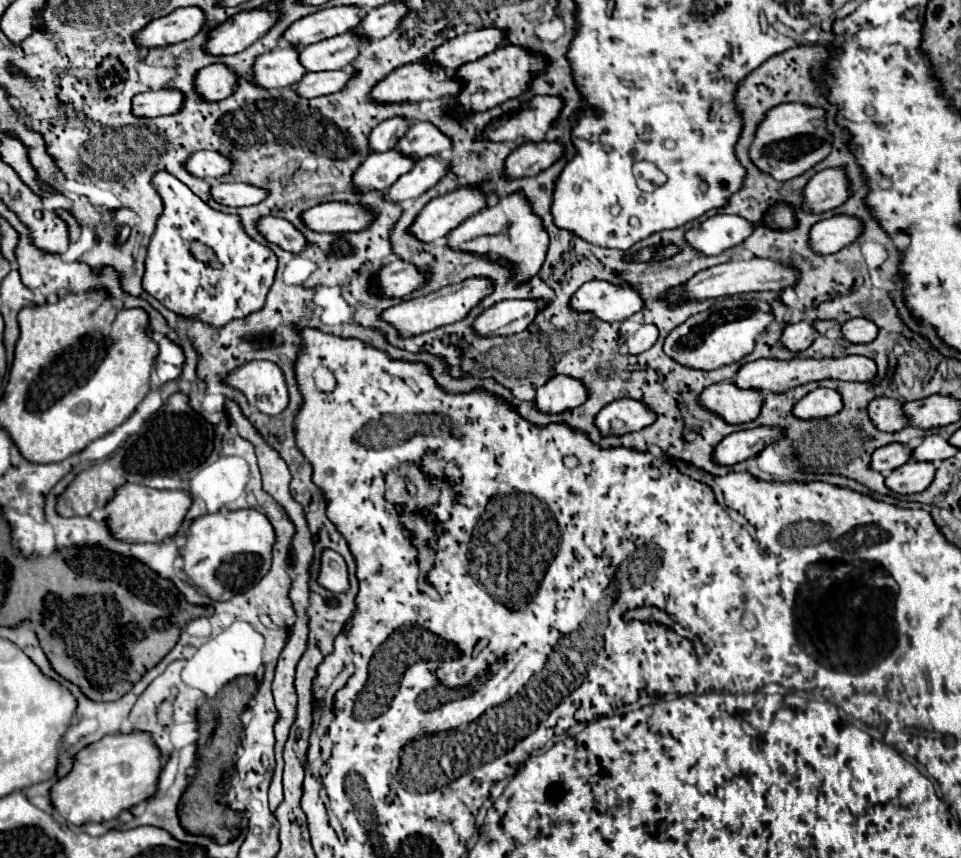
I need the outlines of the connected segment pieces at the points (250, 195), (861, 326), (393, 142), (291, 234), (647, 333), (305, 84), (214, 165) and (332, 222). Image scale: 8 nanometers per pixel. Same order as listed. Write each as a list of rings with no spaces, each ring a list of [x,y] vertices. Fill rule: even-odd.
[[[211,182],[209,194],[221,206],[231,206],[231,208],[259,204],[267,196],[263,188],[255,188],[251,184],[215,184],[215,182]]]
[[[851,318],[841,324],[841,336],[851,344],[867,344],[875,340],[879,328],[867,318]]]
[[[391,118],[381,122],[369,134],[369,154],[373,152],[387,152],[389,148],[397,146],[397,140],[407,132],[407,124],[403,118]]]
[[[259,218],[257,220],[257,232],[265,236],[267,242],[281,246],[289,252],[301,252],[305,248],[305,238],[299,230],[293,228],[287,220],[281,218]]]
[[[643,324],[635,334],[631,334],[627,338],[627,352],[635,356],[635,354],[641,354],[641,352],[649,350],[655,344],[657,336],[659,336],[659,332],[653,324]]]
[[[333,70],[333,72],[309,72],[305,74],[297,86],[293,86],[293,90],[297,92],[297,96],[301,98],[317,98],[317,96],[327,96],[333,92],[339,92],[345,82],[351,78],[353,74],[343,72],[343,70]]]
[[[199,150],[185,160],[185,170],[195,176],[195,178],[219,178],[227,174],[231,168],[231,160],[219,152],[209,152],[209,150]]]
[[[325,202],[301,212],[301,220],[315,232],[357,232],[371,224],[373,214],[359,204]]]

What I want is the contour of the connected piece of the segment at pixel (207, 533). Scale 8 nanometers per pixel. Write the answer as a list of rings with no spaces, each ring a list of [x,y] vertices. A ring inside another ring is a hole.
[[[219,510],[199,516],[189,526],[189,536],[181,548],[183,572],[193,586],[213,602],[247,592],[271,566],[271,546],[275,542],[273,526],[257,510]]]

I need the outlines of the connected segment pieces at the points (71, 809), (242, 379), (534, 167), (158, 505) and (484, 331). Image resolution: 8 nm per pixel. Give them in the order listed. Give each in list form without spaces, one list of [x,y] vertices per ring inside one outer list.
[[[145,732],[105,736],[99,742],[79,750],[73,768],[49,790],[53,808],[75,826],[85,822],[105,822],[119,816],[121,810],[149,800],[157,790],[161,774],[161,752]]]
[[[253,360],[237,366],[223,378],[223,384],[243,392],[249,406],[271,416],[279,414],[289,400],[283,372],[267,360]]]
[[[539,142],[521,144],[505,160],[505,178],[525,178],[537,176],[541,170],[549,168],[563,154],[559,142]]]
[[[123,484],[105,506],[105,520],[109,534],[115,540],[125,540],[127,544],[161,542],[179,530],[189,506],[191,496],[185,490],[153,490],[139,484]]]
[[[503,300],[481,312],[471,328],[477,336],[513,336],[523,332],[543,308],[543,300]]]

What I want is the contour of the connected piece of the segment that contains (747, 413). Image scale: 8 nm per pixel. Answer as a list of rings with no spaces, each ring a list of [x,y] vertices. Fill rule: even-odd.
[[[713,384],[699,396],[699,404],[705,404],[709,412],[721,416],[727,424],[745,424],[759,416],[761,396],[757,390],[741,390],[735,384]]]

